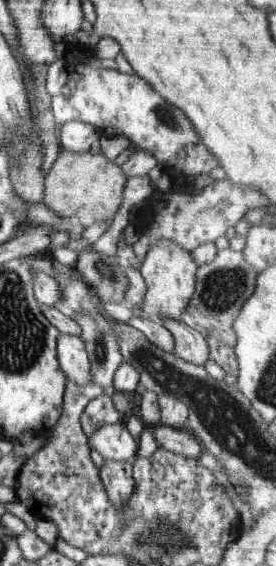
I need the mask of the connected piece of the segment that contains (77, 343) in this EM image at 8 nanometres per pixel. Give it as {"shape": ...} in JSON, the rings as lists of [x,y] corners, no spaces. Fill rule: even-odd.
{"shape":[[[61,334],[57,339],[57,357],[67,378],[79,385],[93,384],[90,357],[80,336]]]}

